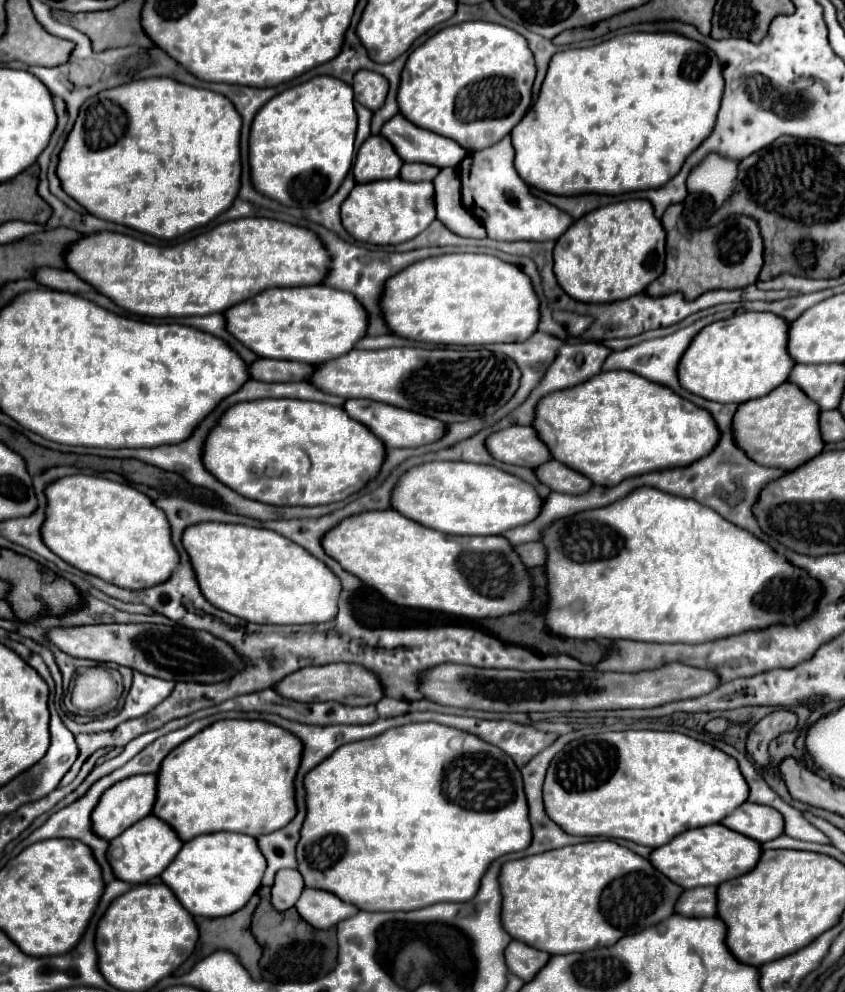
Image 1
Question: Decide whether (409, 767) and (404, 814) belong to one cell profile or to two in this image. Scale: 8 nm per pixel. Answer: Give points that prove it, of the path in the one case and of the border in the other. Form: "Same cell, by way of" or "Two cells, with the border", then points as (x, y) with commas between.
Same cell, by way of (413, 797)

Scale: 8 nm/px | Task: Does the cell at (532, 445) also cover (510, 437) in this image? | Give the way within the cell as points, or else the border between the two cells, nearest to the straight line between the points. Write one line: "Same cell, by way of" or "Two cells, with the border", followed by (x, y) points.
Same cell, by way of (521, 446)

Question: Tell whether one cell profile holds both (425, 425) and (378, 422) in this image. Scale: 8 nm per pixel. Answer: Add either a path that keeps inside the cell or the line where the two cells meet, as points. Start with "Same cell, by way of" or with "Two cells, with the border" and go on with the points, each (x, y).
Same cell, by way of (401, 418)

